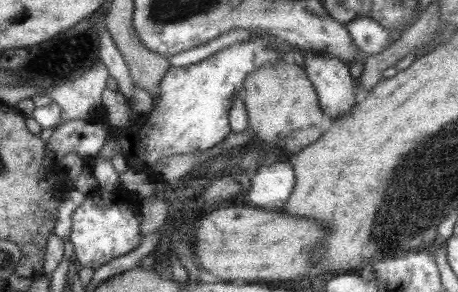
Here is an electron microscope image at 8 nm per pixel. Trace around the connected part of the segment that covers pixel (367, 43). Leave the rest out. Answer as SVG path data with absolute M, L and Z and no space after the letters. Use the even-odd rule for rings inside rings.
M356 16L345 27L351 35L356 48L367 56L381 53L382 47L388 45L389 31L366 16Z

